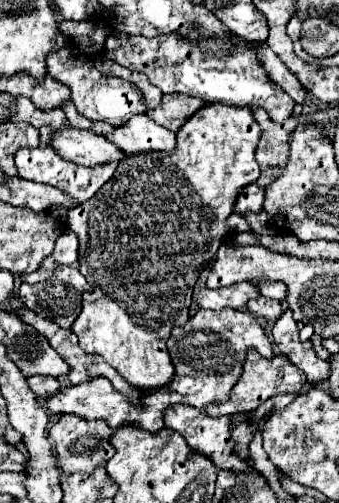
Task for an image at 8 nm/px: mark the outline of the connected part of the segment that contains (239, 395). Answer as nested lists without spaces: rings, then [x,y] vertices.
[[[249,351],[247,359],[245,359],[245,367],[243,367],[243,375],[235,385],[235,391],[231,393],[231,399],[223,405],[215,405],[209,407],[205,413],[211,417],[219,417],[219,415],[233,415],[233,413],[253,413],[261,403],[265,403],[269,397],[279,395],[279,393],[299,393],[301,387],[307,383],[303,371],[299,371],[289,359],[285,359],[283,355],[275,355],[273,359],[265,359],[259,357],[257,351]]]

